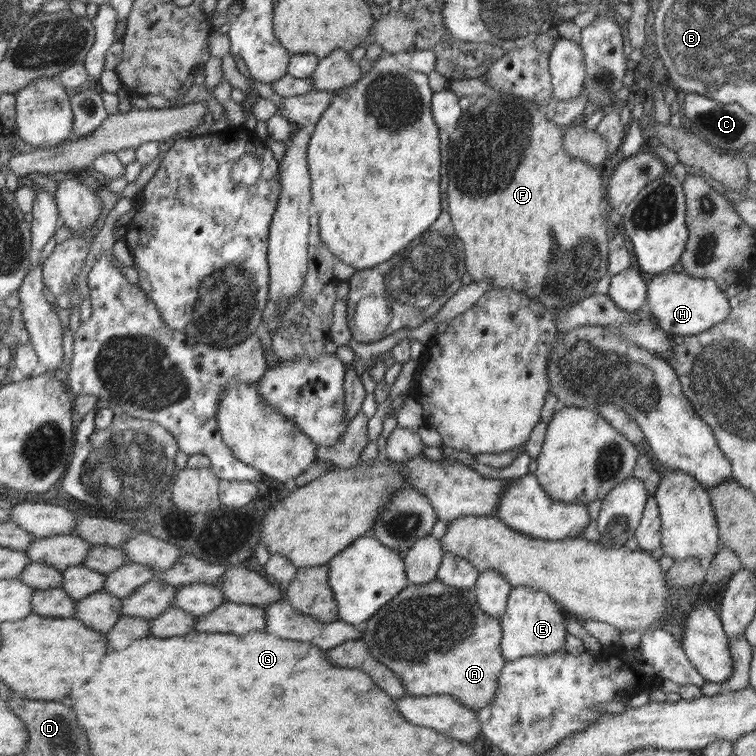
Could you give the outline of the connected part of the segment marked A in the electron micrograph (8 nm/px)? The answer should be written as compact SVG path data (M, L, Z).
M437 578L426 584L406 585L402 592L368 619L361 636L370 654L398 675L408 694L452 695L459 703L475 711L486 708L496 694L501 670L507 662L502 656L501 638L501 622L486 615L472 589L449 587Z

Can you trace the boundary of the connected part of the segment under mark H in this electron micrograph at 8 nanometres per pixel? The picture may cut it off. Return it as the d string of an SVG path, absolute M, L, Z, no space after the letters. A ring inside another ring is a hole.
M669 270L662 276L650 276L647 282L647 305L664 332L680 336L706 332L726 320L731 311L728 298L715 280L690 277L685 271L674 274Z

